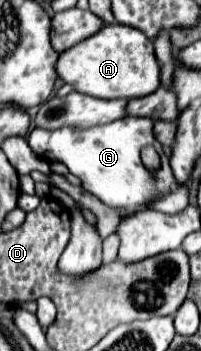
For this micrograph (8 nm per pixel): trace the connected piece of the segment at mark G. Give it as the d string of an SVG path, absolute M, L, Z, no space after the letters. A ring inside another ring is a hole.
M125 116L111 124L93 126L91 130L39 130L29 136L29 146L47 162L63 162L71 174L79 176L83 188L95 194L101 202L113 208L123 208L129 214L137 214L145 204L161 194L167 194L175 184L169 158L153 132L153 120L147 117ZM153 144L161 156L161 168L149 174L141 162L141 148Z

